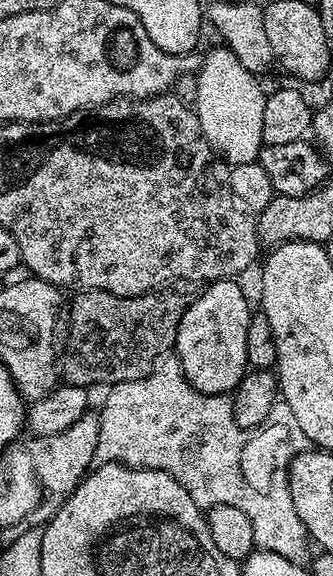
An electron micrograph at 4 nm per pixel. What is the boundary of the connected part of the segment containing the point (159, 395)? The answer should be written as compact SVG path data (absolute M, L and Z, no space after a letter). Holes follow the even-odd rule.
M172 352L162 355L146 376L117 382L109 385L107 390L104 407L98 411L97 463L118 462L146 470L161 470L178 480L178 484L187 488L188 493L201 503L221 502L234 508L244 506L252 518L260 518L252 529L264 530L256 544L259 549L278 552L278 556L293 560L309 557L308 529L294 508L290 488L280 490L280 502L268 498L272 510L268 510L268 518L264 518L264 514L256 514L256 510L264 510L264 506L256 506L256 502L260 502L256 482L252 482L248 490L244 490L244 482L240 482L240 450L228 454L228 434L236 434L236 430L232 430L232 400L229 395L198 392L198 388L184 378L182 364ZM220 458L224 458L228 466L236 466L236 470L224 474L224 478L220 478Z

